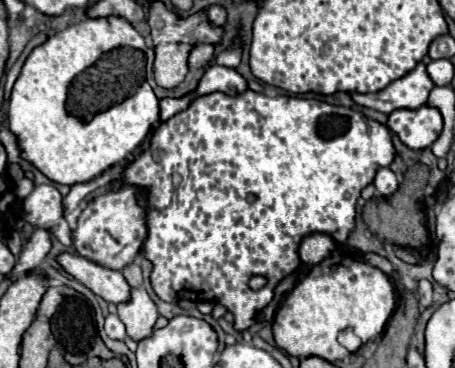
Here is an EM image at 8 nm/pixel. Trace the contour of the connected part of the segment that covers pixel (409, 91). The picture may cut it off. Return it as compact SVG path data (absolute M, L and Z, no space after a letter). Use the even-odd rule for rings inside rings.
M420 62L414 70L406 76L390 82L384 90L374 94L360 94L352 92L352 100L360 106L390 114L396 108L420 108L428 102L428 94L434 88L434 82L426 74L424 62Z

